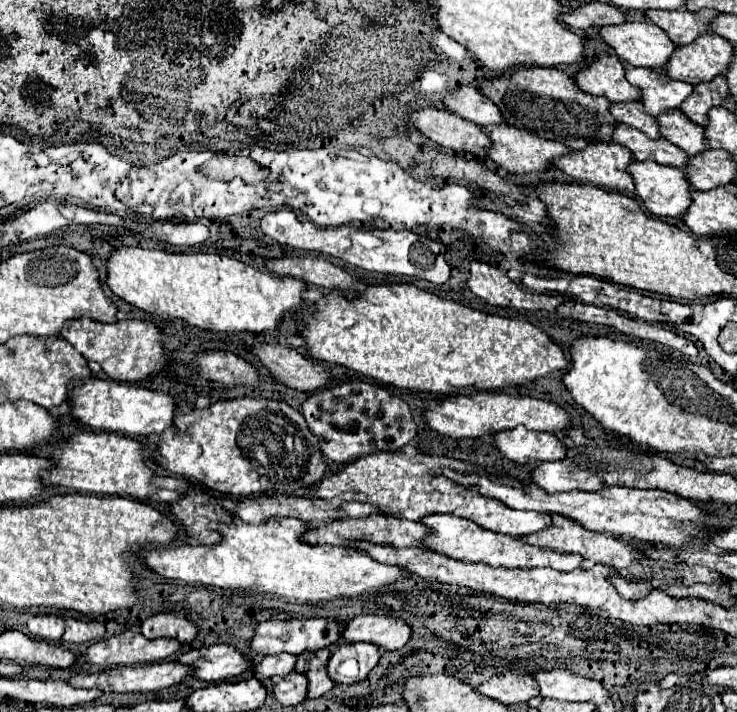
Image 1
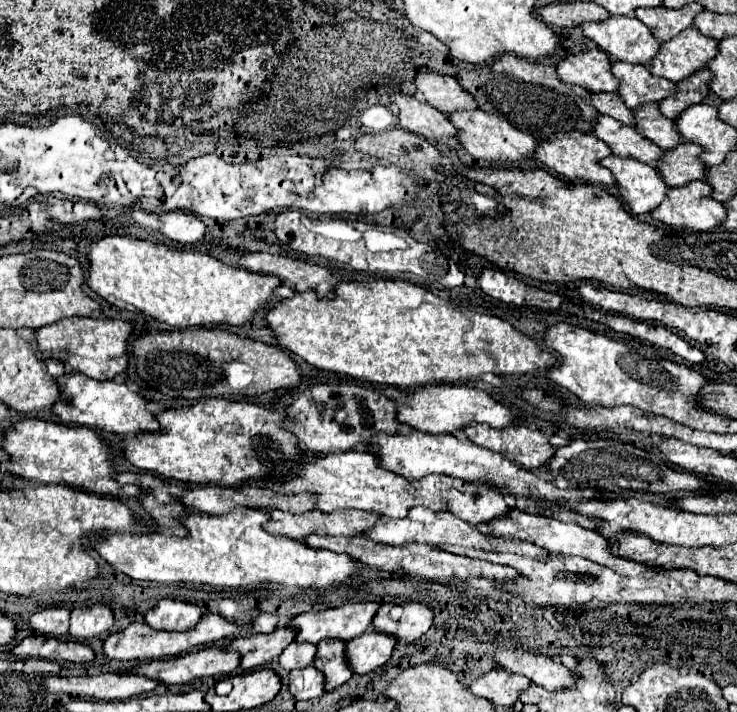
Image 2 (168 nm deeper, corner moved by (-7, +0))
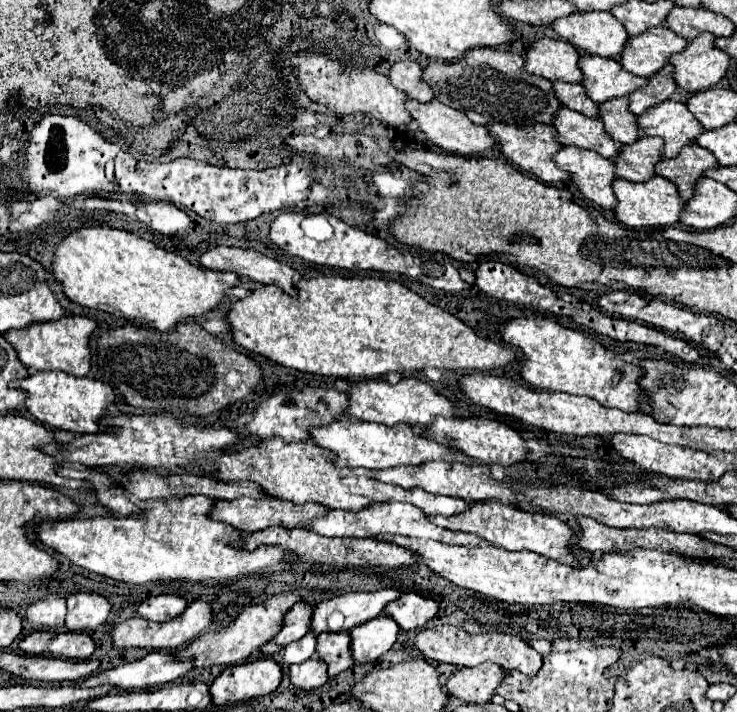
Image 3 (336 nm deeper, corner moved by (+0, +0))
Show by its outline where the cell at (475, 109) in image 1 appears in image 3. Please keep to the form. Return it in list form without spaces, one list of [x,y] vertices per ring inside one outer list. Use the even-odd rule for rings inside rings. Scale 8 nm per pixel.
[[[397,61],[389,69],[389,79],[399,91],[403,91],[411,99],[417,99],[421,103],[433,99],[433,91],[421,79],[421,67],[415,61]]]

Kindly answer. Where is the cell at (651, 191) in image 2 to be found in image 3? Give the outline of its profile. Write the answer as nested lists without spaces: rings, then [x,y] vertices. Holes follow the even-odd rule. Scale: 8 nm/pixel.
[[[573,145],[563,147],[553,161],[569,173],[569,181],[577,187],[581,199],[595,203],[601,209],[613,209],[617,205],[611,189],[611,181],[615,179],[613,161],[597,155],[595,151],[585,151]]]

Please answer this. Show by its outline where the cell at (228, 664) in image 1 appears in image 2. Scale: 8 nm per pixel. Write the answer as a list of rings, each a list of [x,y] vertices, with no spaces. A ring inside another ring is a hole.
[[[282,625],[268,635],[252,635],[244,639],[234,639],[226,649],[240,653],[242,655],[240,669],[248,671],[248,669],[256,669],[274,661],[294,641],[292,635],[296,635],[296,631],[292,631],[288,625]]]

